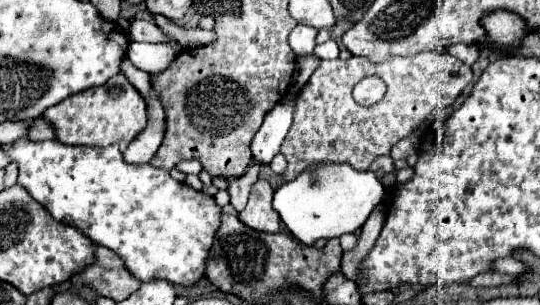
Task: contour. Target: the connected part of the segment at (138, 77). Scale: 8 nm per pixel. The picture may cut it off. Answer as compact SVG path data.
M125 57L123 63L121 63L121 73L129 79L129 83L143 95L143 99L149 103L151 101L151 91L153 91L153 85L151 85L151 79L145 71L137 69L131 65L131 61Z

